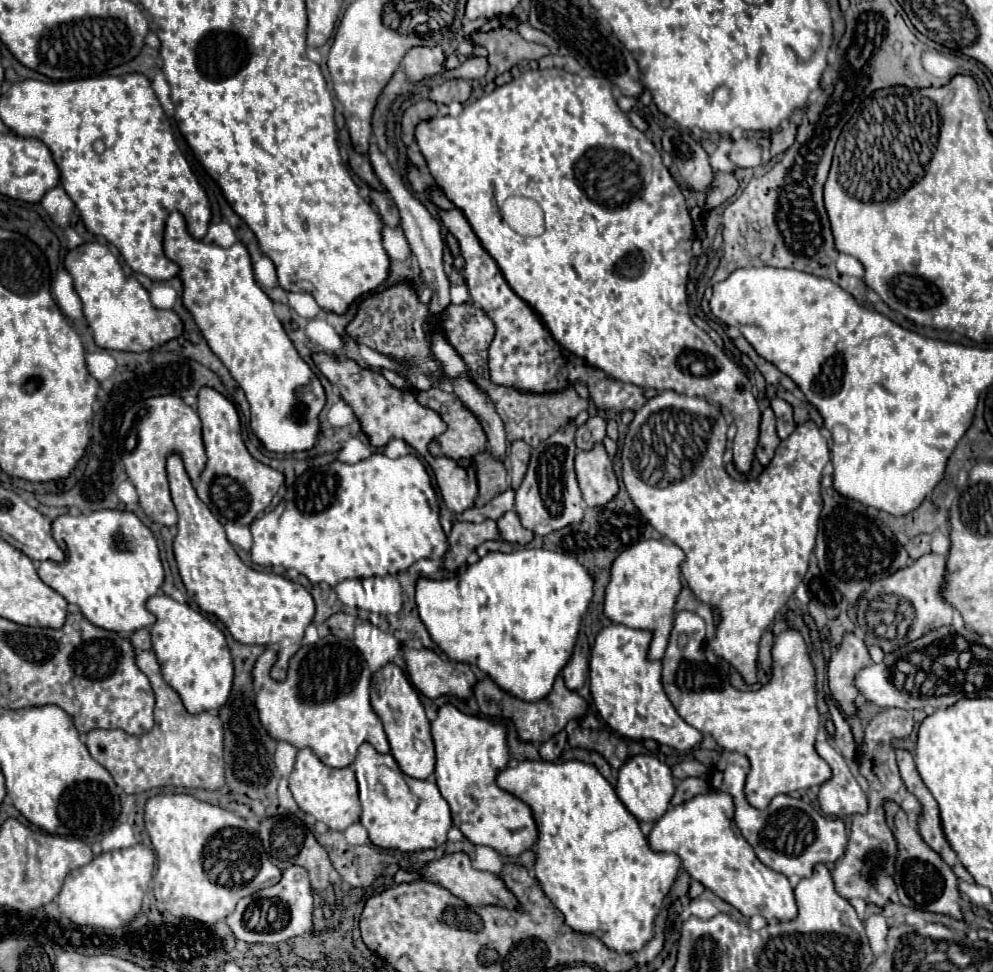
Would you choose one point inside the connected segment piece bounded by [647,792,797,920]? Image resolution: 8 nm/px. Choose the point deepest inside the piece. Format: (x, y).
(701, 831)

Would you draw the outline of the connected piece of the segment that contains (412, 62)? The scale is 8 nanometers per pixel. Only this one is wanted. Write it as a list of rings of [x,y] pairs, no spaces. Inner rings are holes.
[[[411,48],[403,58],[403,68],[409,82],[421,82],[443,72],[443,50],[441,48]]]

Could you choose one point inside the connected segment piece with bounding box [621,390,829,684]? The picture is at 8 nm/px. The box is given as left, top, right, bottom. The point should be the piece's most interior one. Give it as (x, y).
(748, 543)

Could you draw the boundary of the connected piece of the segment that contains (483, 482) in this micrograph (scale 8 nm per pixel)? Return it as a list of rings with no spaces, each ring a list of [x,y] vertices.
[[[489,452],[477,454],[475,464],[477,464],[477,482],[479,482],[479,496],[475,500],[475,506],[485,506],[497,494],[509,488],[509,478],[503,464],[497,462],[493,456],[489,456]]]

